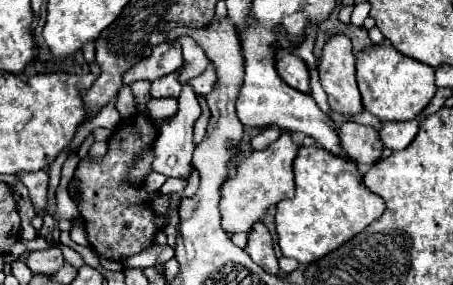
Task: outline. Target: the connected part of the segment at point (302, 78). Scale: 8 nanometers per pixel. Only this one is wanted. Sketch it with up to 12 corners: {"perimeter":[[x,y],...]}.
{"perimeter":[[283,48],[275,56],[277,74],[309,94],[309,70]]}

